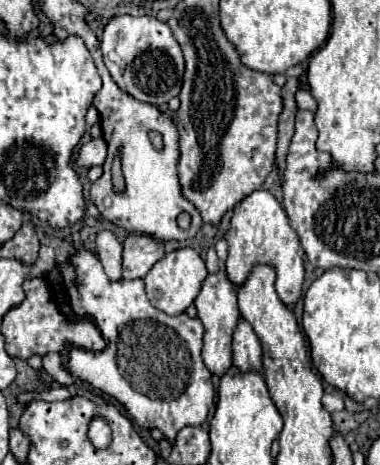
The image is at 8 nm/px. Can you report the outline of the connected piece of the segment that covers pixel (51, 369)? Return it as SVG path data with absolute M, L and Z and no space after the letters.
M47 353L47 355L43 357L43 369L45 369L59 385L63 385L63 387L69 387L69 385L75 383L73 377L61 367L61 357L59 357L59 353Z

